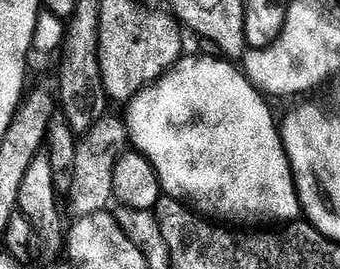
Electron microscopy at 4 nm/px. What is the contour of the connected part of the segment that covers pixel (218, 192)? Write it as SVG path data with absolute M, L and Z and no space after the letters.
M189 56L180 59L179 63L170 72L160 76L154 84L145 88L135 100L126 105L126 133L129 135L129 140L133 145L134 151L140 152L155 167L162 195L171 196L174 200L183 201L184 204L190 206L204 218L210 218L215 222L222 222L227 226L238 226L243 230L255 230L260 226L283 226L288 222L298 221L300 219L299 192L295 189L297 177L291 171L291 161L287 158L287 151L283 149L283 137L280 125L277 123L277 116L275 120L270 106L266 104L268 101L265 99L264 93L260 92L240 69L238 72L235 69L238 67L226 58L214 60L211 56Z

